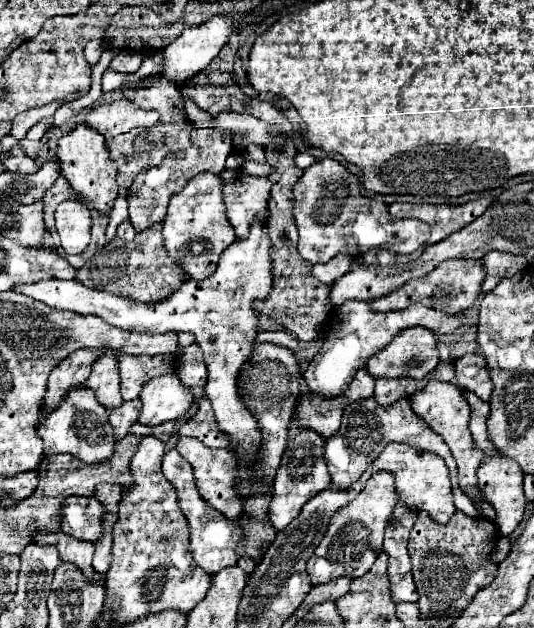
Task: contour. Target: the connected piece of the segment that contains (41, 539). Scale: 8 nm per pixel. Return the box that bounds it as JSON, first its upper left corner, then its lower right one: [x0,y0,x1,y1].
[30,531,104,581]

